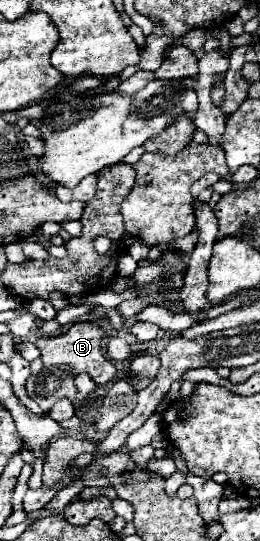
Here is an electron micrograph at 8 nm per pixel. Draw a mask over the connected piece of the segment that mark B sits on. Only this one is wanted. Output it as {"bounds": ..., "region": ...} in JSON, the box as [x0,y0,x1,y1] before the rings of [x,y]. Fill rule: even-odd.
{"bounds":[27,320,117,412],"region":[[[85,320],[85,322],[75,322],[65,334],[61,336],[53,336],[53,338],[39,338],[37,348],[41,352],[41,360],[43,360],[43,370],[35,376],[31,376],[31,380],[39,380],[39,382],[27,382],[27,394],[45,410],[49,412],[51,406],[61,400],[61,398],[69,398],[75,400],[77,396],[77,386],[75,386],[75,376],[81,372],[87,372],[93,382],[97,386],[105,386],[109,384],[117,370],[115,364],[105,356],[105,330],[93,322],[93,320]]]}

